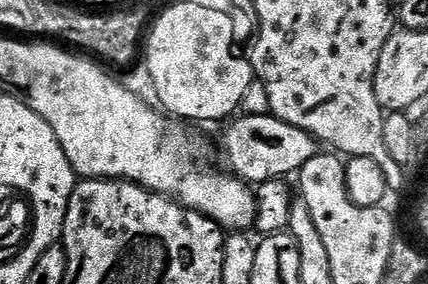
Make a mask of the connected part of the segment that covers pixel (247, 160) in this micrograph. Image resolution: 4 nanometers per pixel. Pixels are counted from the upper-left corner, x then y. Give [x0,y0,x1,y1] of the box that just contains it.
[222,114,320,185]

